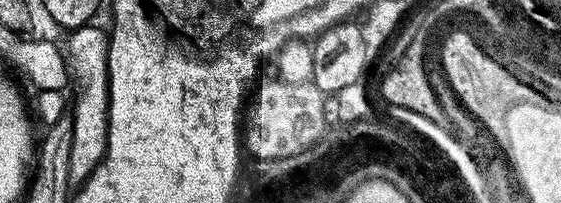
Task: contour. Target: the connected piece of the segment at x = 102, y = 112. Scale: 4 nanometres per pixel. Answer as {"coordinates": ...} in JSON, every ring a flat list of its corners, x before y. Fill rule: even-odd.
{"coordinates":[[87,24,69,31,67,38,70,39,66,46,64,42,73,81,78,81,78,99,72,103,74,135,70,145,70,181,74,184,85,182,87,176,102,162,106,154,106,132,110,129,110,73,106,67,110,39,105,29,102,31,94,25]]}

